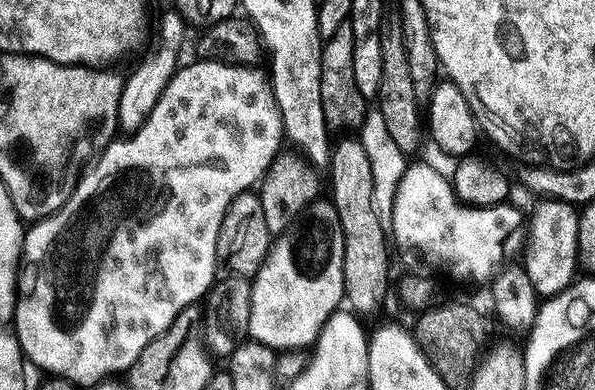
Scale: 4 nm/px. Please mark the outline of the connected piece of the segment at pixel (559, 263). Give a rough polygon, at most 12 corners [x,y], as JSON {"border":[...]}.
{"border":[[543,198],[521,263],[546,298],[576,279],[579,212]]}

